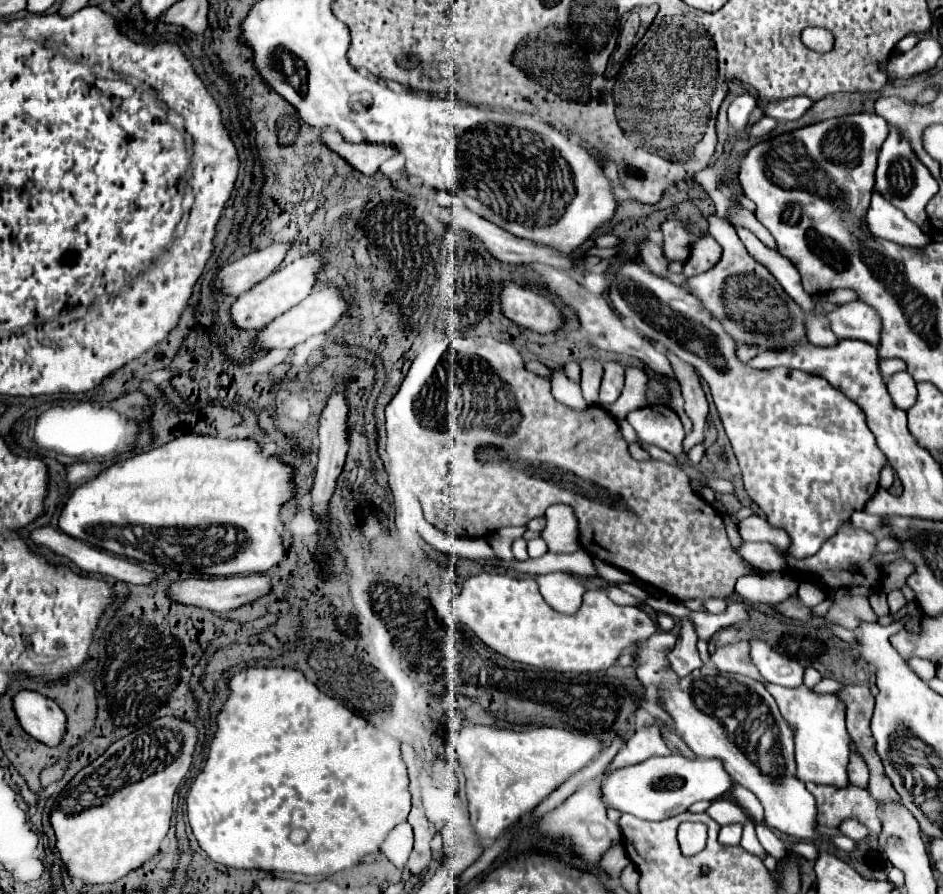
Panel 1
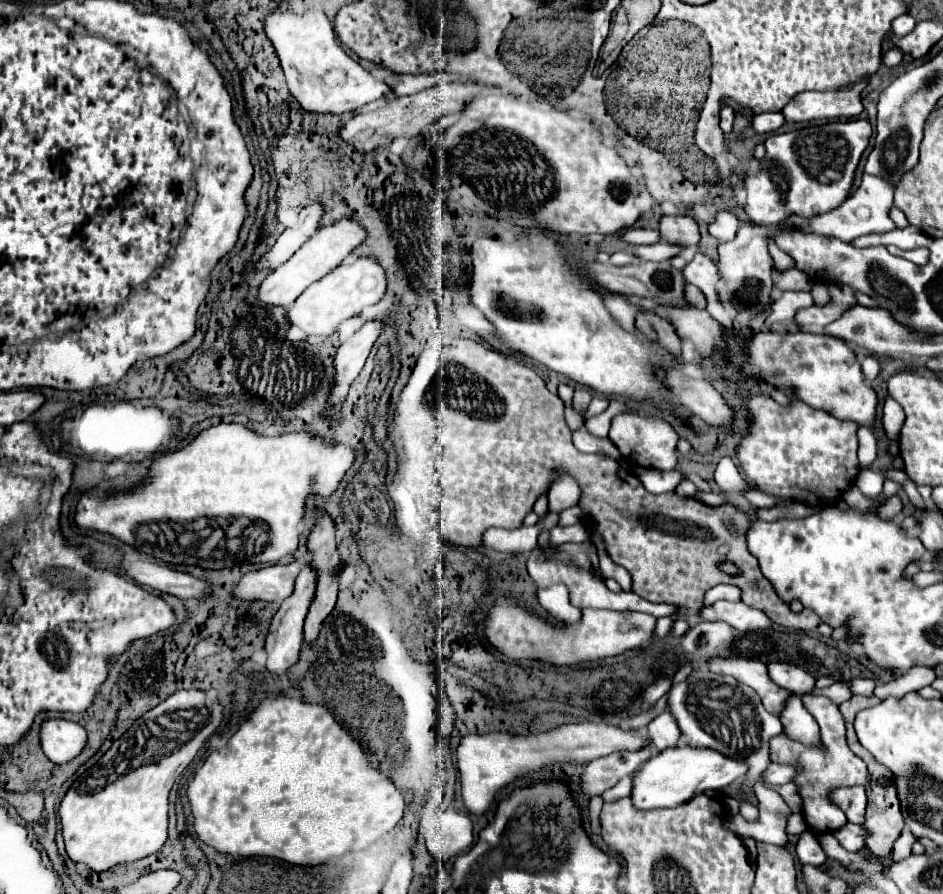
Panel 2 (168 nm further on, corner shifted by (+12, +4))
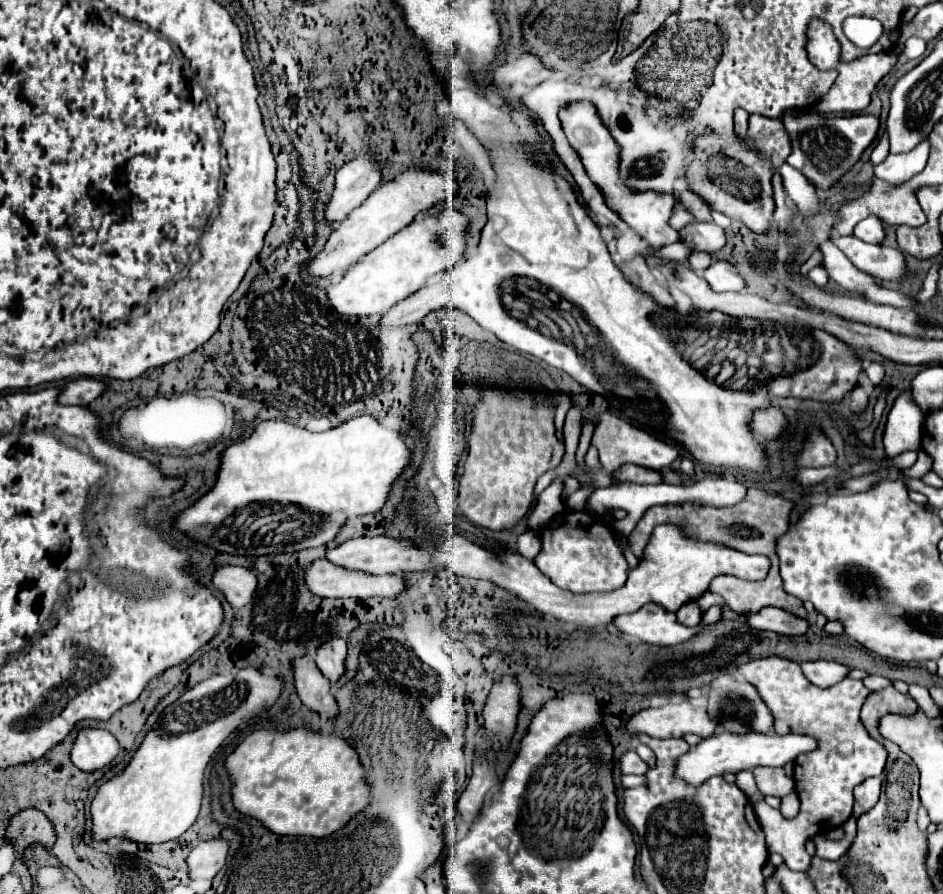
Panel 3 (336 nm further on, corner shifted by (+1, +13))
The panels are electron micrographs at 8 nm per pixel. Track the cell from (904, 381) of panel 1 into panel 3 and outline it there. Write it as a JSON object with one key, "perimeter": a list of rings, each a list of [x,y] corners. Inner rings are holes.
{"perimeter":[[[904,390],[890,414],[888,414],[888,424],[886,424],[886,432],[884,432],[884,446],[886,446],[886,454],[894,456],[900,454],[904,450],[918,450],[920,448],[920,434],[922,434],[922,420],[924,414],[920,410],[920,406],[914,402],[912,392]]]}

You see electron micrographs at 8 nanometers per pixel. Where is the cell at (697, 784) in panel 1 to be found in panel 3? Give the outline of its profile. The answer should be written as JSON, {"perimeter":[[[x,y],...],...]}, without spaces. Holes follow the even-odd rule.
{"perimeter":[[[724,730],[714,732],[712,736],[700,740],[700,744],[692,746],[684,756],[676,760],[676,778],[700,786],[710,776],[722,776],[726,772],[738,774],[742,770],[750,770],[756,766],[770,766],[770,764],[786,764],[792,762],[798,754],[814,750],[816,742],[810,736],[800,734],[786,734],[786,736],[770,736],[770,734],[728,734]]]}

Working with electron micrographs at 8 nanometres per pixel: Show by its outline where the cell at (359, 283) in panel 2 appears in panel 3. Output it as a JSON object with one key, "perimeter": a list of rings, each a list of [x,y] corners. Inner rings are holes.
{"perimeter":[[[448,208],[436,218],[414,220],[404,230],[396,232],[376,250],[360,258],[336,284],[330,284],[328,304],[340,316],[370,316],[382,314],[396,302],[414,294],[430,276],[454,266],[466,248],[464,230],[470,218],[458,208]]]}

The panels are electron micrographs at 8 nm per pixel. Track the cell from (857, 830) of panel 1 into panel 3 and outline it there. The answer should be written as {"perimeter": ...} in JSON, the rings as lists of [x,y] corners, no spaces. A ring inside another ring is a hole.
{"perimeter":[[[780,656],[744,662],[736,666],[736,672],[752,682],[760,696],[764,696],[762,700],[776,718],[776,734],[808,734],[816,738],[816,750],[800,754],[794,762],[796,794],[802,802],[800,814],[794,820],[787,820],[766,802],[754,804],[758,822],[766,834],[768,850],[780,854],[790,870],[806,870],[810,866],[810,856],[806,854],[804,842],[814,834],[842,826],[852,816],[854,786],[870,776],[880,776],[884,770],[886,750],[868,736],[860,722],[860,708],[872,690],[864,688],[860,680],[850,678],[838,682],[838,686],[818,688],[806,680],[798,662]]]}

